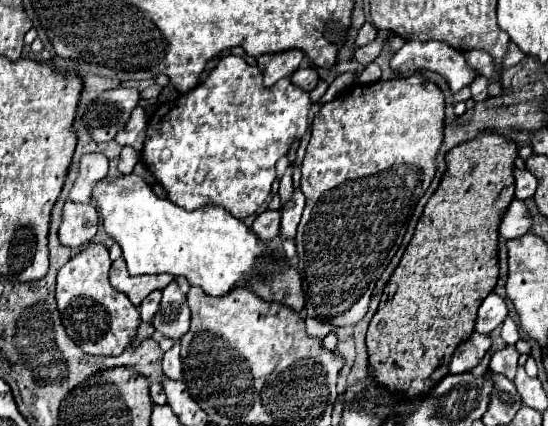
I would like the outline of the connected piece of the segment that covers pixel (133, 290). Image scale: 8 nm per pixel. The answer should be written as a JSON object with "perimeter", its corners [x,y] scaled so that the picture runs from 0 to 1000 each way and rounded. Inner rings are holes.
{"perimeter":[[[212,608],[201,627],[201,669],[208,678],[215,678],[219,688],[226,688],[241,716],[255,716],[281,678],[299,678],[310,660],[318,660],[314,646],[285,646],[285,650],[270,650],[270,646],[255,646],[255,650],[241,650],[230,636],[226,608]]]}

